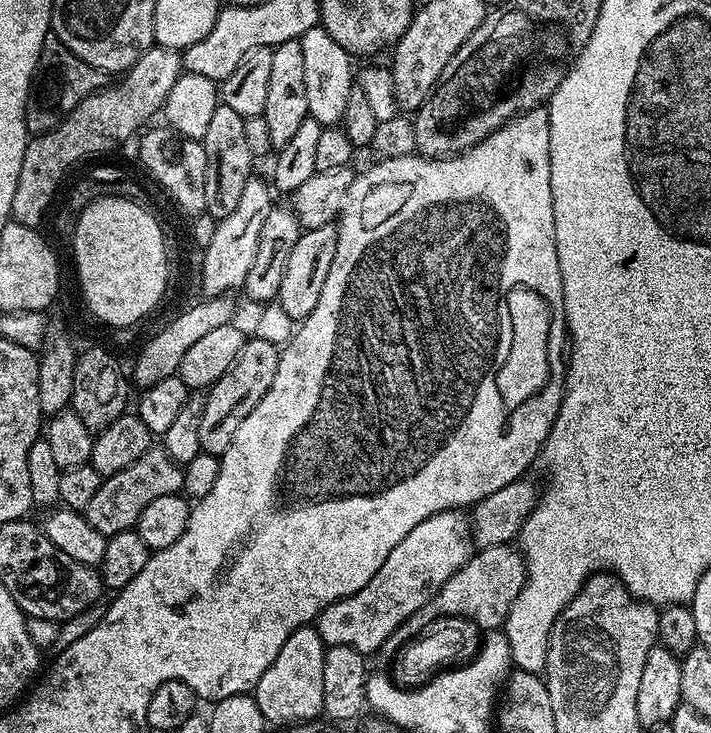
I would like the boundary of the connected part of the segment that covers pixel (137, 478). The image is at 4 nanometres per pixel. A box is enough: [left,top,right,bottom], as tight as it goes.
[82,446,184,537]

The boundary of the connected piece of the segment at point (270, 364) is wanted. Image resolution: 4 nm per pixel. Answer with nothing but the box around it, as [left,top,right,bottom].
[198,338,280,457]

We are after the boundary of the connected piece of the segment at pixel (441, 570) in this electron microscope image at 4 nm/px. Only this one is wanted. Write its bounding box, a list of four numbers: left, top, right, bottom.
[314,511,473,654]

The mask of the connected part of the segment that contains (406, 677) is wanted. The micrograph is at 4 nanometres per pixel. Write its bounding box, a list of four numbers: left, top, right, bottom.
[388,616,482,687]

